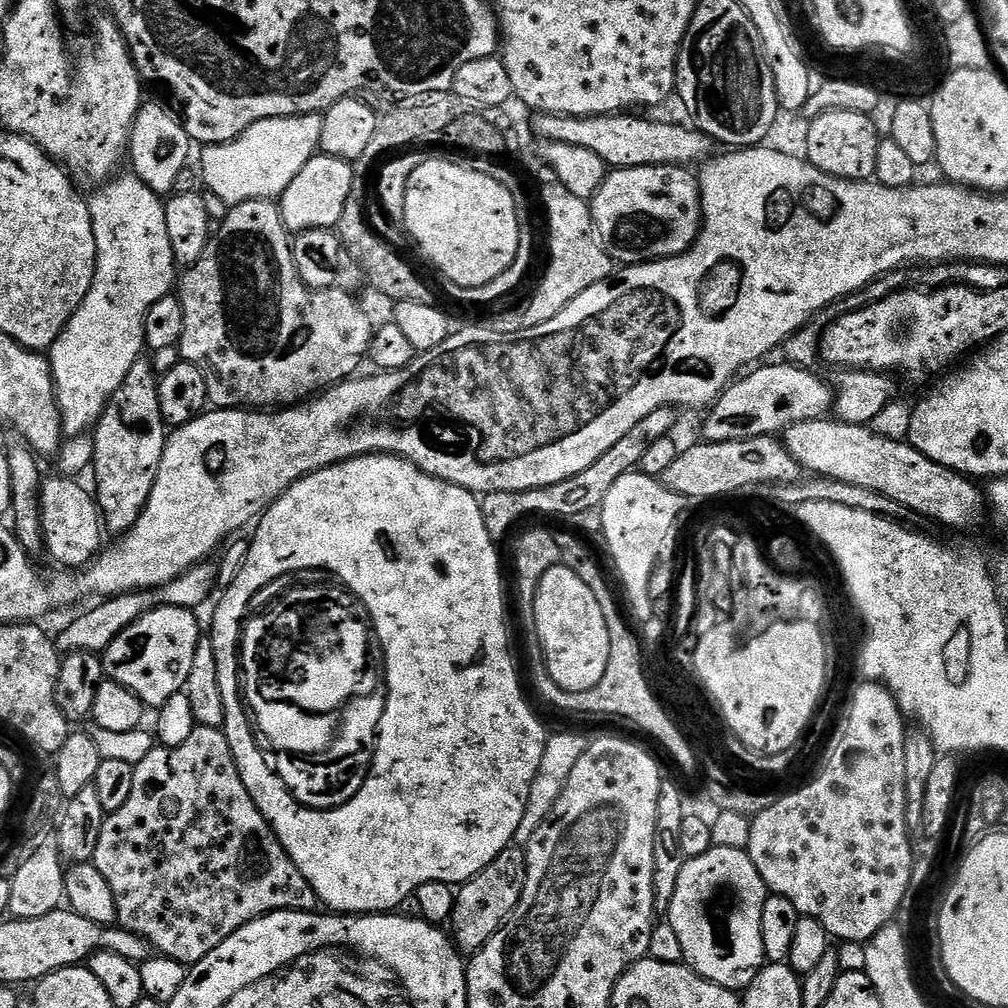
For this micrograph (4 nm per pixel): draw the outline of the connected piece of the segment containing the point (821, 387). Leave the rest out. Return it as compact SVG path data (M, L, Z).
M779 362L756 366L749 376L741 375L728 385L716 403L707 409L703 439L714 442L734 442L759 436L776 436L784 429L803 420L827 417L834 408L834 392L815 375L815 371L797 368L794 364Z

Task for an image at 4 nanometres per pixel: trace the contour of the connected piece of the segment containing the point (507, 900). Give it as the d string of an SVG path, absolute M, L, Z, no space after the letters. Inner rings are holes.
M509 846L502 850L502 854L498 854L498 858L494 858L494 862L490 862L490 866L482 866L482 870L478 870L478 874L474 874L474 878L470 878L465 884L461 884L455 889L456 901L450 921L450 936L461 953L480 952L486 946L486 942L490 942L490 938L494 938L498 929L503 928L504 923L514 914L518 902L522 902L522 890L526 890L527 877L527 851L520 846Z

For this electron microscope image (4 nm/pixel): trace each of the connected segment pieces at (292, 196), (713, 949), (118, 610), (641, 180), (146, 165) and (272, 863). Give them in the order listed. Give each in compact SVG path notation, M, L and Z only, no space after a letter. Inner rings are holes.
M323 154L312 156L310 162L306 162L306 166L302 166L298 178L294 178L294 182L290 182L290 186L286 186L285 192L278 198L282 222L288 227L289 233L295 234L315 228L335 229L342 218L342 210L346 210L346 198L350 198L353 182L354 174L352 173L352 164L349 161Z
M712 847L700 857L685 859L682 874L678 874L678 886L674 890L674 902L670 902L670 910L666 914L666 923L674 926L674 934L678 936L678 942L681 943L682 954L684 955L683 963L687 964L692 971L698 973L702 978L706 978L718 986L733 990L744 990L766 964L764 947L762 946L762 906L768 901L769 895L762 874L758 874L758 866L754 866L754 862L745 849Z
M201 562L196 564L189 572L184 572L178 578L174 578L168 584L163 584L161 588L155 590L137 590L134 592L123 592L121 596L109 596L101 599L93 608L88 608L84 613L76 614L70 626L62 631L60 636L55 637L56 646L61 653L72 652L94 652L102 654L142 614L146 614L151 608L159 608L165 604L175 608L199 609L199 604L204 604L208 600L208 595L212 592L212 583L216 580L216 572L211 568L211 563Z
M667 164L609 171L590 203L596 238L617 265L643 264L688 251L694 239L694 176L688 172L687 167Z
M141 103L132 123L132 132L128 136L127 155L130 157L130 164L132 160L131 171L143 184L150 186L150 190L161 194L172 193L177 175L189 167L188 135L177 113L169 108L164 104Z
M197 726L190 734L190 738L182 742L182 746L152 747L150 754L146 754L146 758L142 758L142 762L134 766L130 798L123 803L120 810L105 815L102 835L98 838L98 850L94 850L94 858L91 861L98 870L102 870L102 878L110 882L110 890L114 890L114 906L119 927L148 941L161 957L174 959L185 966L197 964L202 958L206 958L206 954L210 954L210 950L214 950L223 940L230 938L230 934L234 934L239 928L260 916L269 916L271 912L310 912L318 904L314 890L306 882L306 878L302 878L298 866L294 866L294 862L280 845L280 839L272 833L272 828L258 810L258 806L254 806L254 798L250 798L238 774L236 759L230 750L230 739L227 735L223 736L224 734L218 728Z

